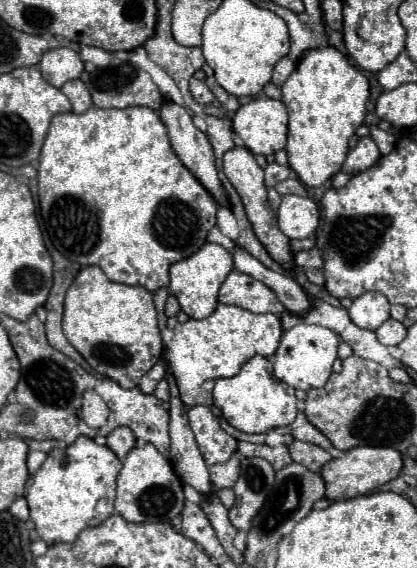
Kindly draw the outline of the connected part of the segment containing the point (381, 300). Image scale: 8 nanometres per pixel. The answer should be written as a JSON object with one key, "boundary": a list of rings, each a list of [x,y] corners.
{"boundary":[[[368,291],[352,301],[348,313],[358,327],[376,331],[390,317],[390,303],[384,295],[376,291]]]}

